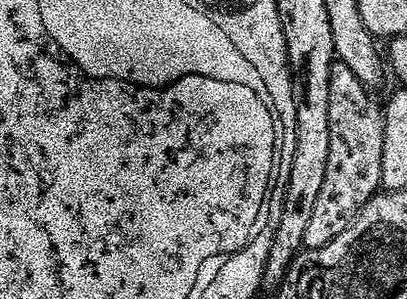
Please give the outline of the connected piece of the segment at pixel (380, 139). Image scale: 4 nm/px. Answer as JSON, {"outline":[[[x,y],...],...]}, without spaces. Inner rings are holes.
{"outline":[[[338,62],[331,65],[329,78],[329,122],[331,141],[329,142],[329,166],[325,170],[325,183],[317,198],[317,210],[309,230],[305,230],[304,249],[324,248],[333,242],[359,217],[365,205],[380,195],[383,175],[381,162],[385,150],[385,112],[374,100],[372,89],[366,88],[349,70],[349,66]]]}

